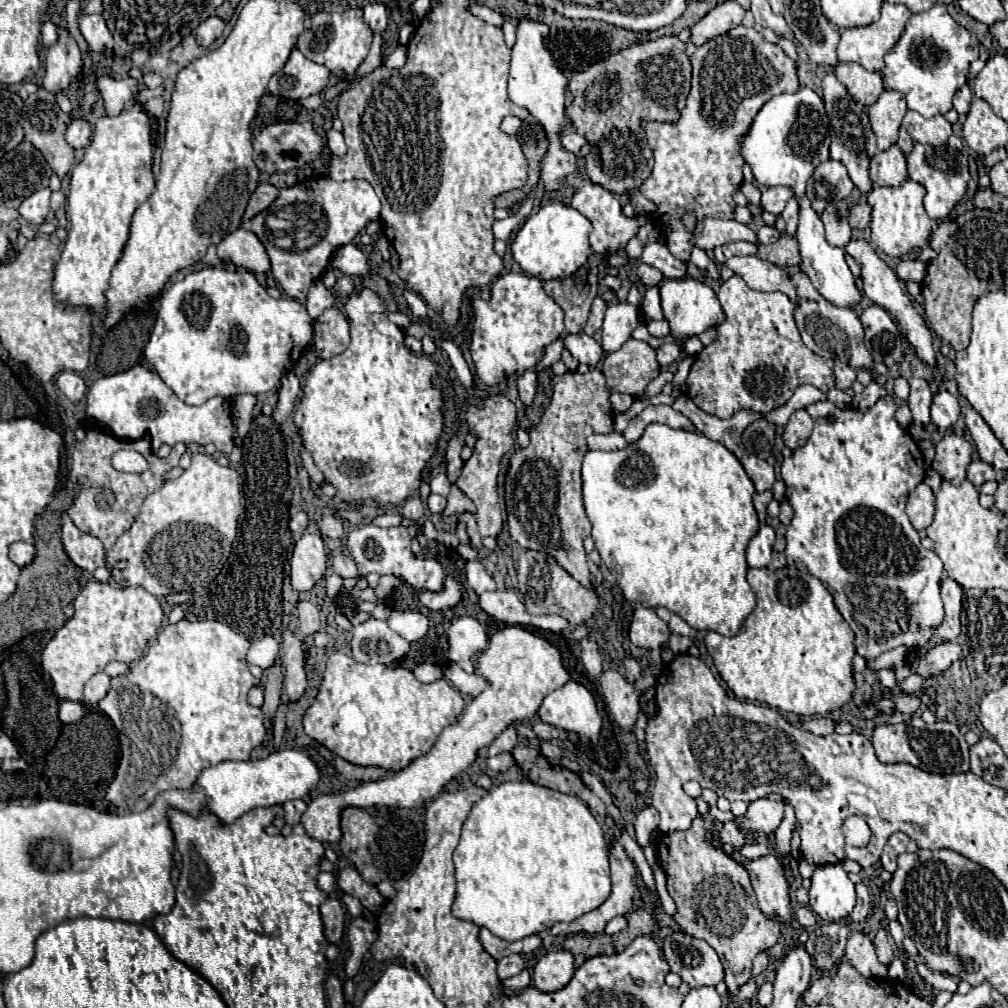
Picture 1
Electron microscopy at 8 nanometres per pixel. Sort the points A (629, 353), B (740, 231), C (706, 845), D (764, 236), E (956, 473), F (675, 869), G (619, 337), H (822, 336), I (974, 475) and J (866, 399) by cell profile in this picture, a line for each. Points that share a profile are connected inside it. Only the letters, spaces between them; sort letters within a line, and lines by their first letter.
A
B
C F
D
E
G
H
I
J

